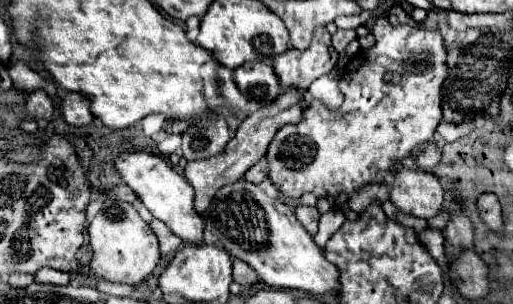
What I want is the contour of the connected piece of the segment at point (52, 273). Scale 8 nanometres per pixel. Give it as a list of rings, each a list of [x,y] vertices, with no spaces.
[[[44,268],[44,270],[38,270],[38,272],[36,272],[34,282],[38,282],[38,284],[56,284],[56,286],[64,286],[64,284],[70,282],[70,274],[68,274],[68,272],[54,270],[54,268]]]

